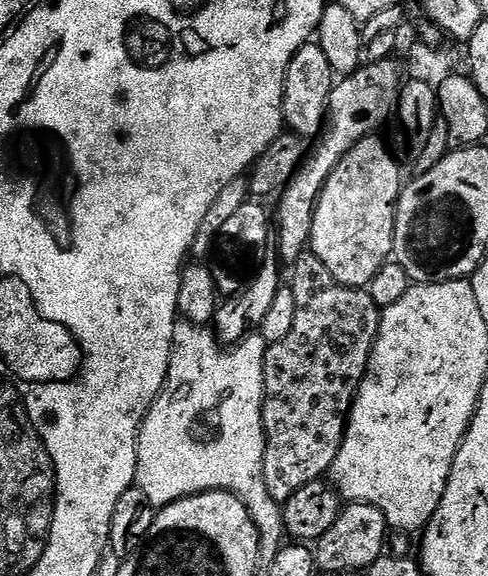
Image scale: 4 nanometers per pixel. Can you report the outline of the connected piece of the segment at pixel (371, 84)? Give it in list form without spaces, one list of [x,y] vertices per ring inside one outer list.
[[[397,60],[370,61],[363,63],[355,73],[347,73],[341,79],[335,80],[334,90],[330,96],[330,106],[326,112],[325,126],[317,138],[314,150],[305,154],[302,165],[296,175],[287,183],[280,194],[276,209],[276,241],[278,237],[277,256],[287,263],[293,263],[310,248],[312,221],[324,183],[336,171],[344,155],[365,137],[373,137],[378,128],[395,116],[398,95],[404,82],[404,73],[398,70]]]

